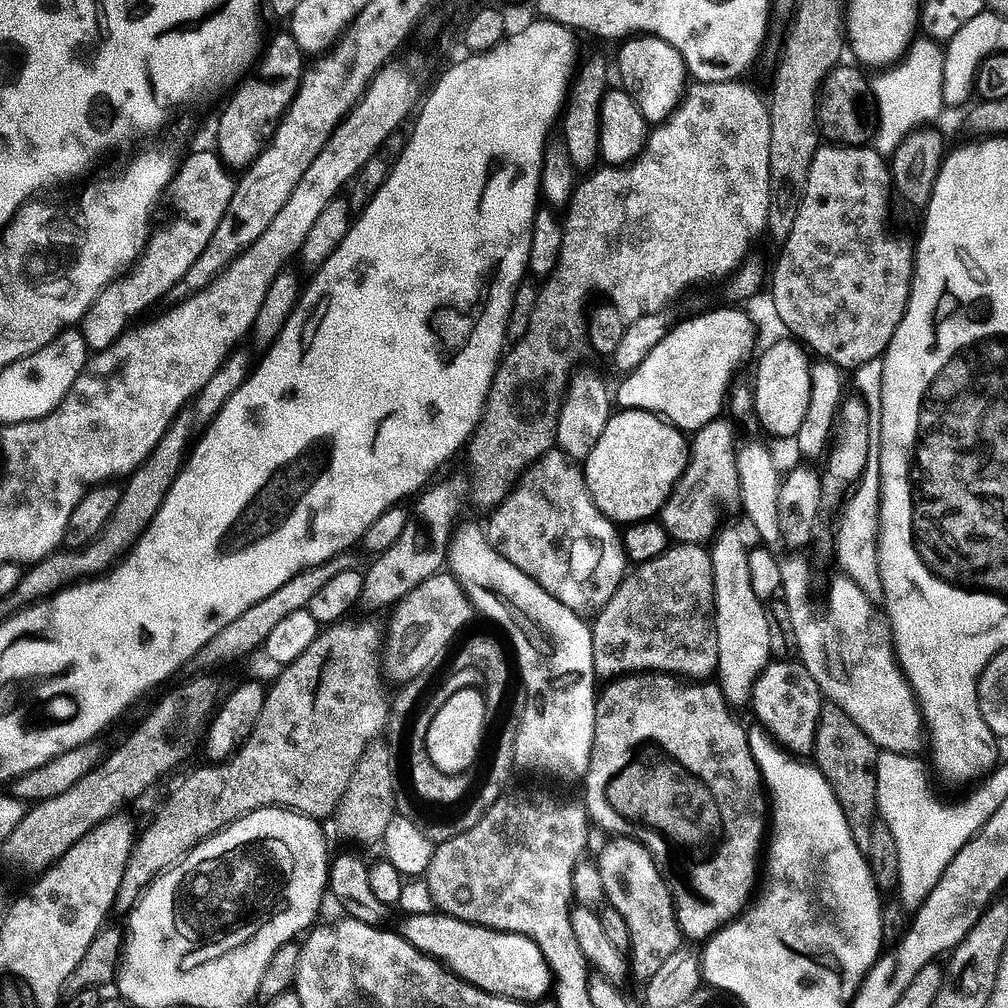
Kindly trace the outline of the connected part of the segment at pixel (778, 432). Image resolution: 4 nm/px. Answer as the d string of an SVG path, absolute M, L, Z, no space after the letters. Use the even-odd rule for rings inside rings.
M787 339L780 340L773 348L766 349L760 365L756 368L754 416L760 419L761 426L770 435L791 441L798 434L798 430L802 430L806 410L810 410L813 361L808 360L809 353L805 345L795 339Z

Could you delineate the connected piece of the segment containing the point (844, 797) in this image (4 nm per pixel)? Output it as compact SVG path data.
M832 702L825 703L816 735L814 763L826 778L826 782L830 782L830 786L846 814L846 822L854 834L854 842L858 846L858 850L862 850L866 854L870 850L872 826L878 819L876 763L879 756L880 752L876 745L854 724L854 718L847 707L839 708Z

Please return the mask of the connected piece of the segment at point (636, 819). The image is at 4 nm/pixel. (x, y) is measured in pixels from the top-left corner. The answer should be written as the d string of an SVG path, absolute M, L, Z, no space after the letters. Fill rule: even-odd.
M645 672L644 675L624 675L620 679L605 683L596 702L594 750L590 758L588 775L582 781L582 787L584 787L582 799L588 808L588 819L595 827L597 824L602 831L612 832L608 834L616 838L623 837L624 828L628 828L627 839L634 840L643 846L656 859L661 872L669 881L675 884L676 880L675 887L678 889L679 899L675 901L675 905L680 930L692 942L711 940L720 929L732 923L748 907L758 884L758 869L762 864L762 849L766 844L766 817L769 815L770 808L766 803L765 789L762 787L760 767L756 765L756 760L752 757L750 750L749 729L743 728L739 718L735 715L739 716L723 696L719 683L689 682L678 676L655 672Z

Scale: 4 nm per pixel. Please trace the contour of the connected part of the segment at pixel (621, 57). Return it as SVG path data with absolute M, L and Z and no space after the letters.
M633 36L623 41L619 48L614 68L620 71L623 91L634 98L649 125L655 126L669 120L676 107L684 101L684 93L690 87L688 67L682 54L678 54L670 42L662 42L662 38L653 36Z

